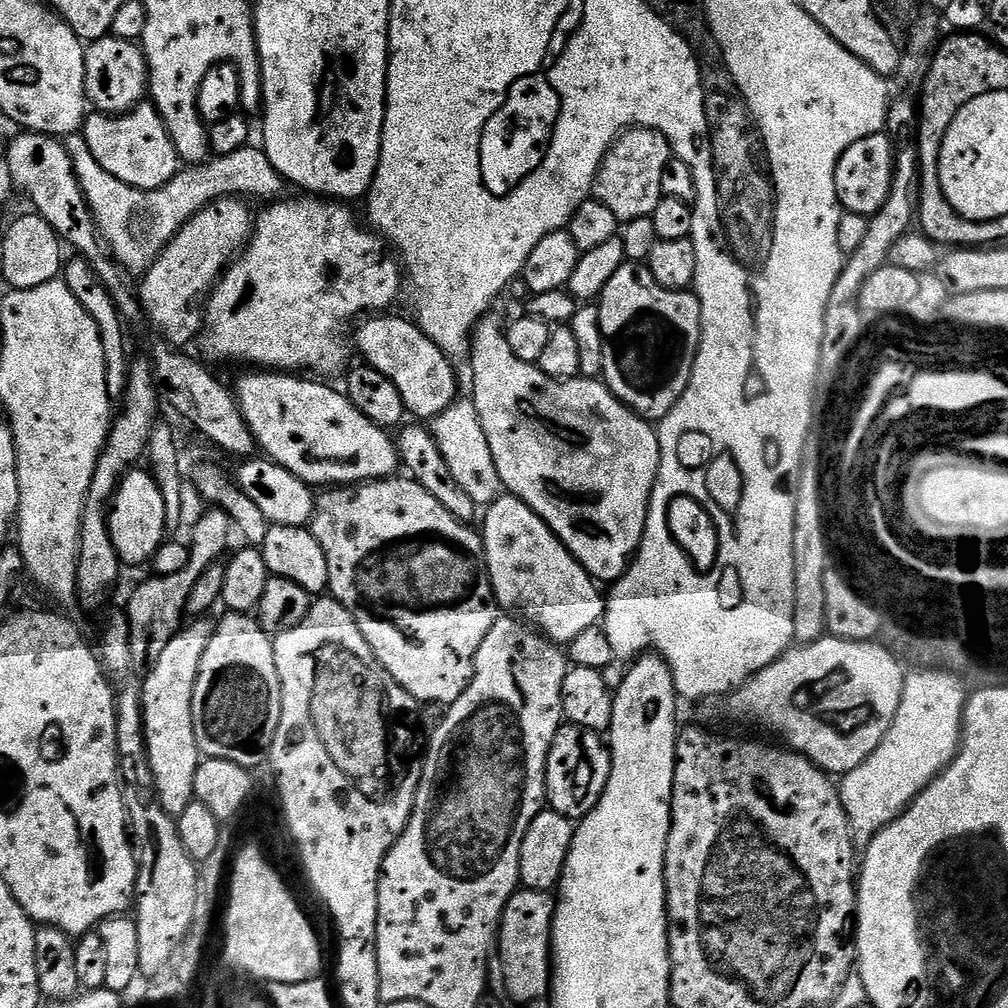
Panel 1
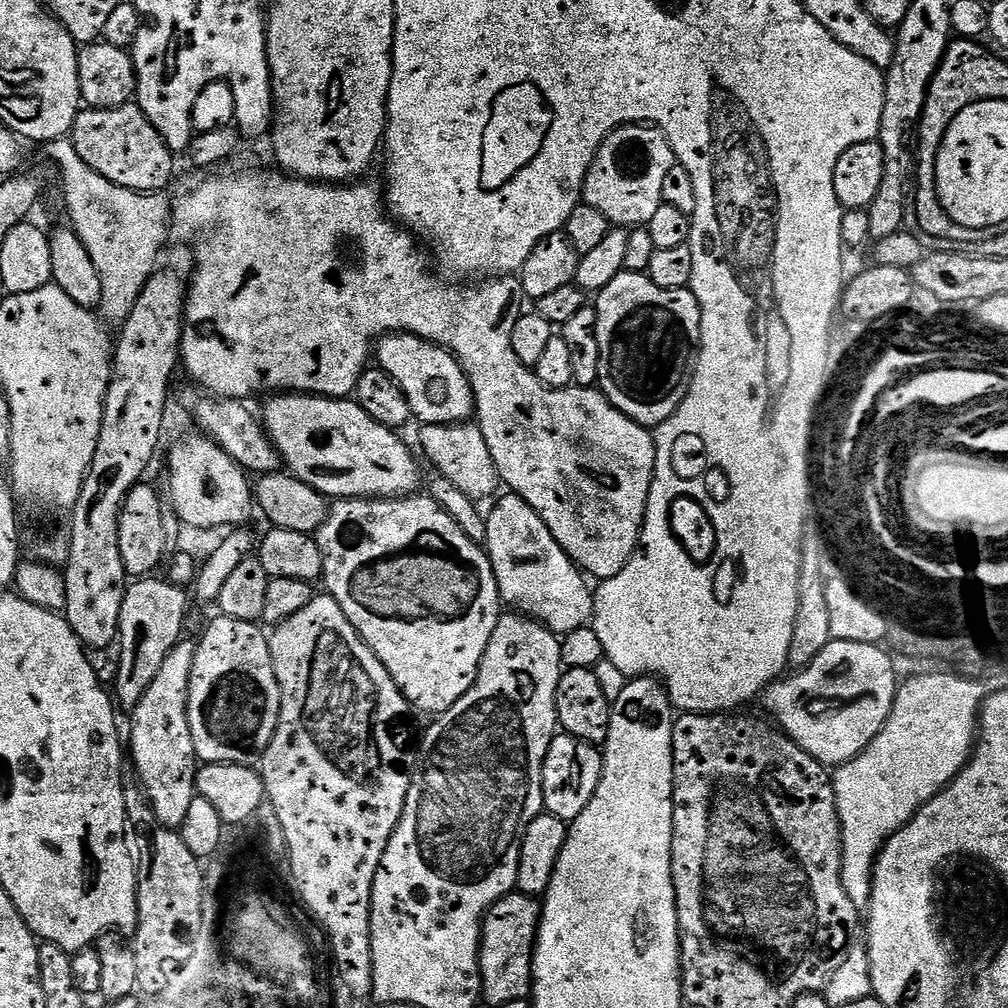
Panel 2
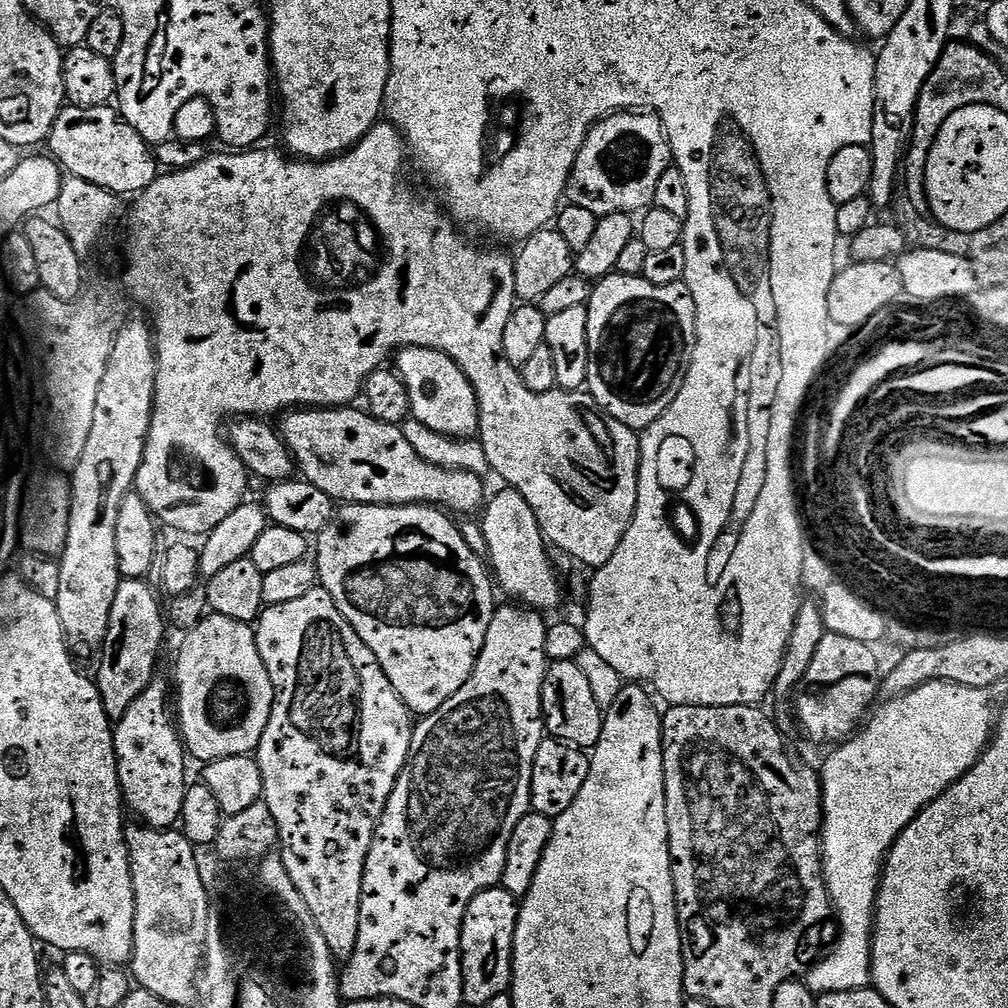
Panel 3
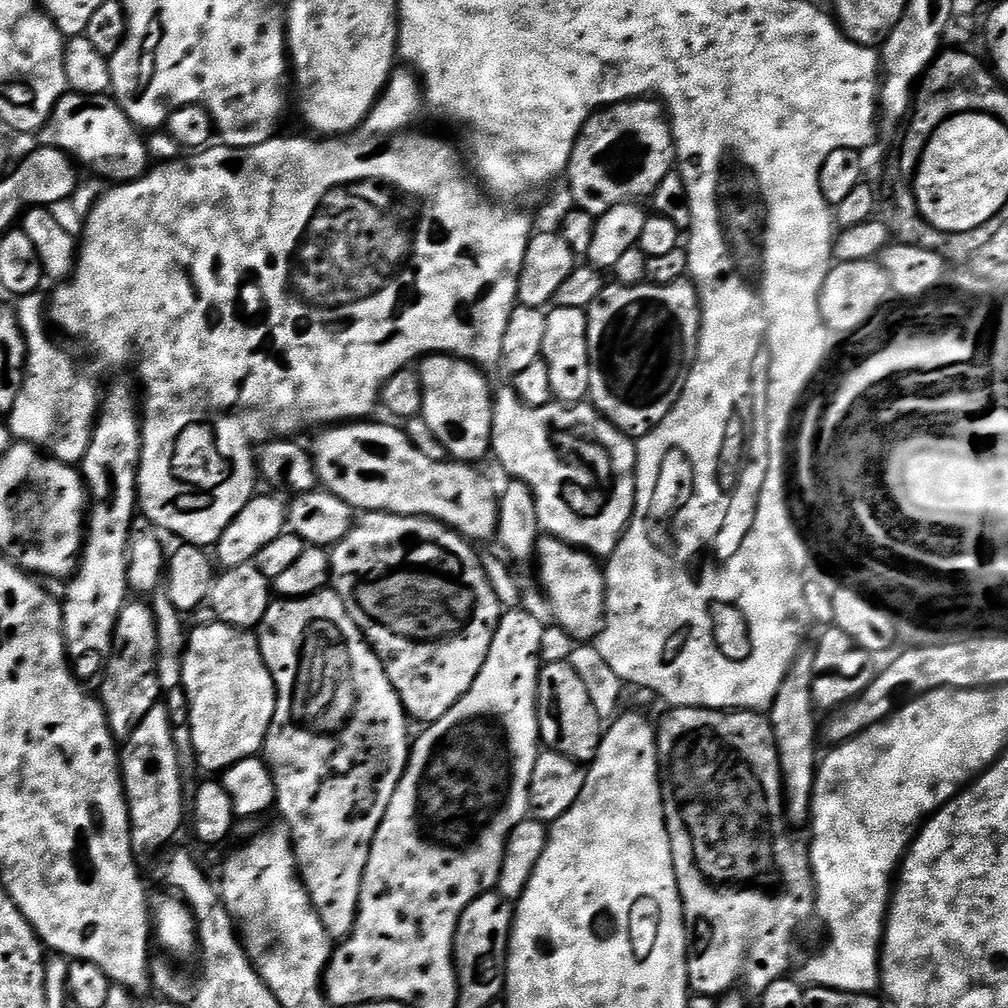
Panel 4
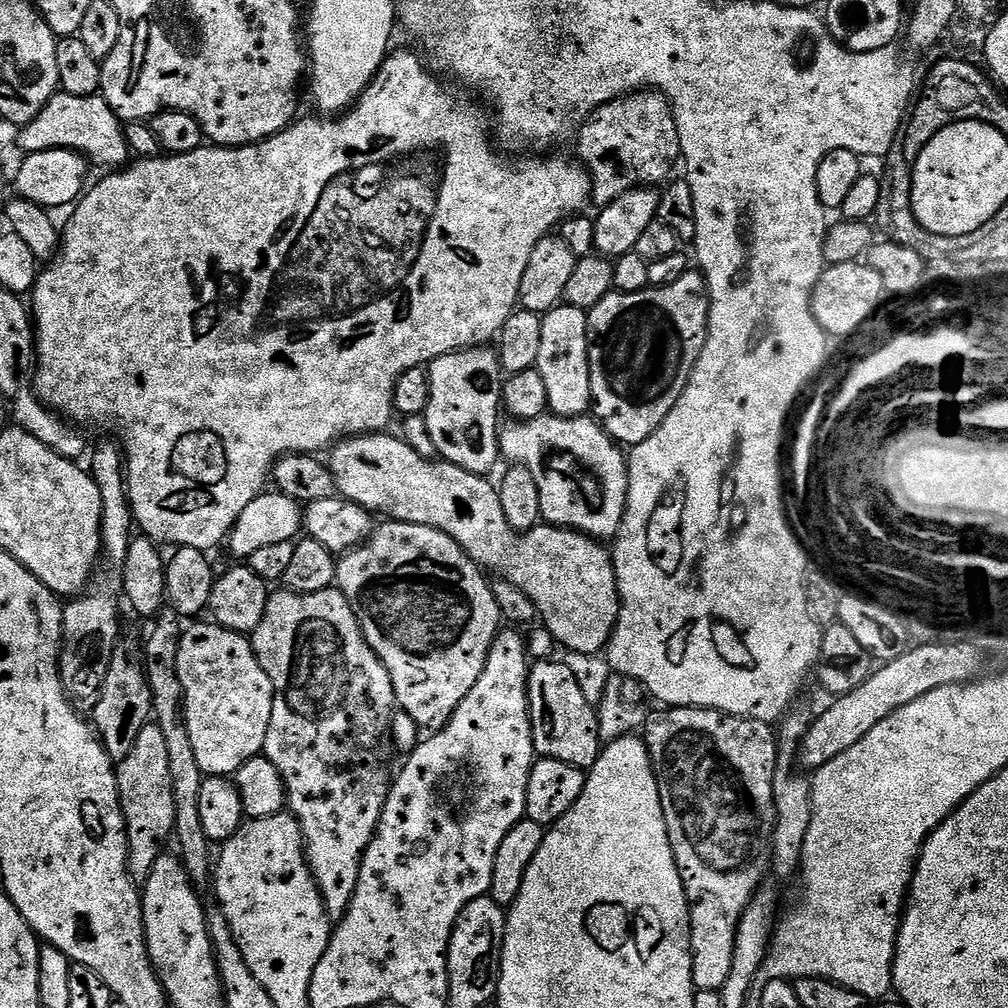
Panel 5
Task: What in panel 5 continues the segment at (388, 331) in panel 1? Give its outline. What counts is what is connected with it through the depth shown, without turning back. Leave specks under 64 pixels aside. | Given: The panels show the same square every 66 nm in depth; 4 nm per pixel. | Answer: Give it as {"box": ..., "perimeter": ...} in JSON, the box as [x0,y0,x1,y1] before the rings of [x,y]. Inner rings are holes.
{"box":[423,346,502,477],"perimeter":[[[473,346],[451,352],[427,365],[430,402],[423,417],[439,459],[462,466],[470,474],[487,477],[501,459],[502,369],[491,347]]]}

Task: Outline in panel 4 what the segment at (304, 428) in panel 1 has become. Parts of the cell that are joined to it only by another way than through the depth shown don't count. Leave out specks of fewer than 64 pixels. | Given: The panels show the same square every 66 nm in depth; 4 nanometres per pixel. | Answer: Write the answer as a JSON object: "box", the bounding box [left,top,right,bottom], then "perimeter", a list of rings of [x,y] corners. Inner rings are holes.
{"box":[310,422,500,540],"perimeter":[[[341,422],[325,427],[315,433],[316,441],[310,444],[310,455],[316,467],[316,479],[327,491],[361,513],[389,512],[395,516],[427,516],[438,520],[460,533],[465,540],[493,539],[500,517],[497,493],[492,493],[492,484],[479,472],[479,467],[468,462],[457,462],[451,458],[435,460],[426,458],[418,446],[414,446],[411,435],[395,423],[368,424],[372,422]]]}

